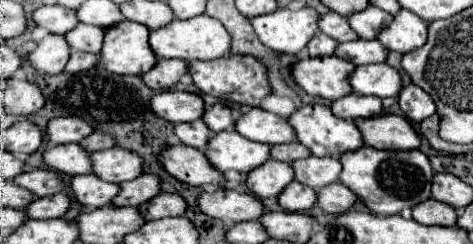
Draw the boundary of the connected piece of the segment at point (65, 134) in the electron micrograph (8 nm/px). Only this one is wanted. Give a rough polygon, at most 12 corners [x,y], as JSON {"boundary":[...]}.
{"boundary":[[54,118],[46,126],[52,144],[80,142],[92,134],[82,118]]}

